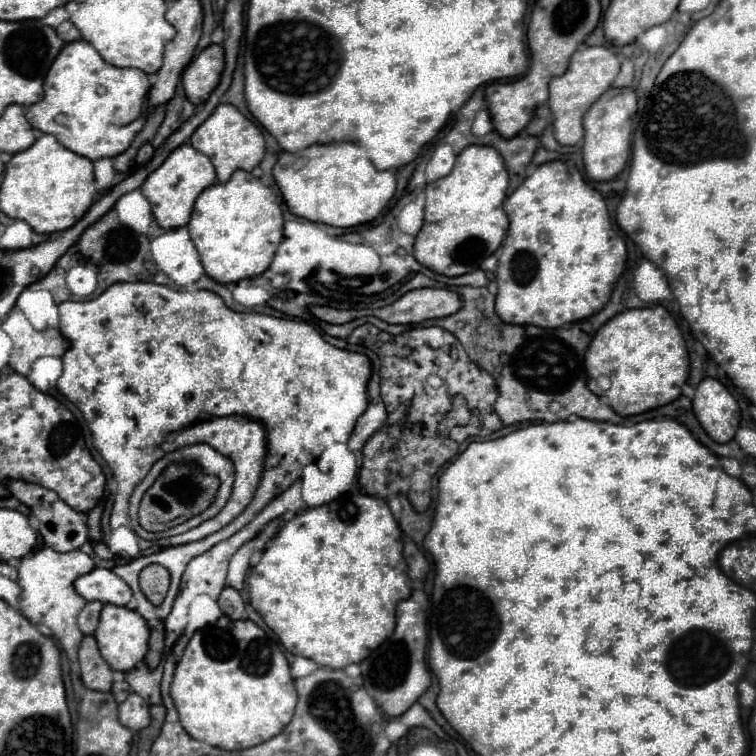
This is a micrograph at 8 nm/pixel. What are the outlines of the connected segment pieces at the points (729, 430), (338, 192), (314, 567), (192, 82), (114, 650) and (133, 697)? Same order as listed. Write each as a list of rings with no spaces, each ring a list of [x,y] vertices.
[[[704,378],[696,386],[692,400],[694,414],[702,428],[716,442],[730,442],[740,424],[740,406],[730,391],[714,378]]]
[[[354,142],[310,146],[304,154],[282,152],[272,174],[294,216],[338,228],[352,228],[378,218],[396,192],[394,174],[376,170],[366,150]]]
[[[344,494],[342,498],[318,506],[318,508],[306,508],[304,512],[296,514],[290,522],[286,522],[280,532],[268,542],[262,560],[252,568],[248,576],[248,590],[250,590],[250,604],[252,608],[264,618],[266,626],[278,636],[282,646],[294,654],[294,656],[304,656],[312,658],[316,664],[326,666],[326,668],[344,668],[354,662],[362,662],[370,652],[374,652],[392,632],[396,626],[396,604],[404,598],[410,596],[410,578],[408,578],[408,566],[402,558],[402,532],[398,528],[398,522],[394,520],[386,500],[368,496],[368,494]]]
[[[210,44],[204,48],[184,70],[182,86],[192,104],[202,104],[208,100],[210,92],[218,86],[224,70],[224,50],[220,44]]]
[[[104,604],[102,614],[100,614],[100,622],[98,628],[94,632],[98,646],[100,646],[100,654],[102,658],[108,662],[108,666],[112,670],[120,670],[120,672],[128,672],[132,670],[148,652],[148,638],[150,638],[150,628],[146,624],[146,620],[136,612],[130,610],[126,606],[114,606],[114,604]]]
[[[132,692],[118,706],[118,718],[126,728],[130,728],[132,732],[138,732],[150,724],[150,706],[144,702],[144,698]]]

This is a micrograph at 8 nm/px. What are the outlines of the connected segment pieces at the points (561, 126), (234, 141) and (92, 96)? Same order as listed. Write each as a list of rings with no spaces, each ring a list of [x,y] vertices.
[[[584,46],[572,54],[568,70],[562,76],[556,76],[550,80],[548,106],[550,106],[554,118],[552,122],[554,136],[560,144],[574,146],[582,140],[582,134],[584,134],[582,116],[584,116],[584,112],[612,86],[618,72],[620,72],[620,60],[610,48]]]
[[[218,104],[216,110],[210,114],[210,118],[196,128],[196,132],[190,138],[190,144],[198,152],[202,152],[210,158],[210,162],[216,168],[218,182],[226,182],[232,176],[232,172],[236,172],[236,170],[250,172],[252,168],[256,168],[260,164],[260,160],[264,158],[264,152],[266,152],[266,142],[264,142],[262,132],[258,130],[258,126],[252,120],[244,118],[240,114],[240,110],[232,104]]]
[[[76,40],[68,42],[52,62],[44,82],[44,98],[28,106],[26,118],[36,130],[52,134],[62,146],[92,162],[112,158],[132,142],[132,138],[124,140],[114,134],[114,128],[140,118],[148,90],[150,82],[142,70],[110,66],[90,42]]]

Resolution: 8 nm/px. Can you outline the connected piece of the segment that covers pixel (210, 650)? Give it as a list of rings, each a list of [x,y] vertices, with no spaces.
[[[222,616],[216,624],[198,630],[178,666],[172,680],[172,700],[180,714],[182,728],[196,740],[222,750],[244,750],[278,736],[294,716],[296,690],[290,666],[278,644],[252,620],[228,620]]]

